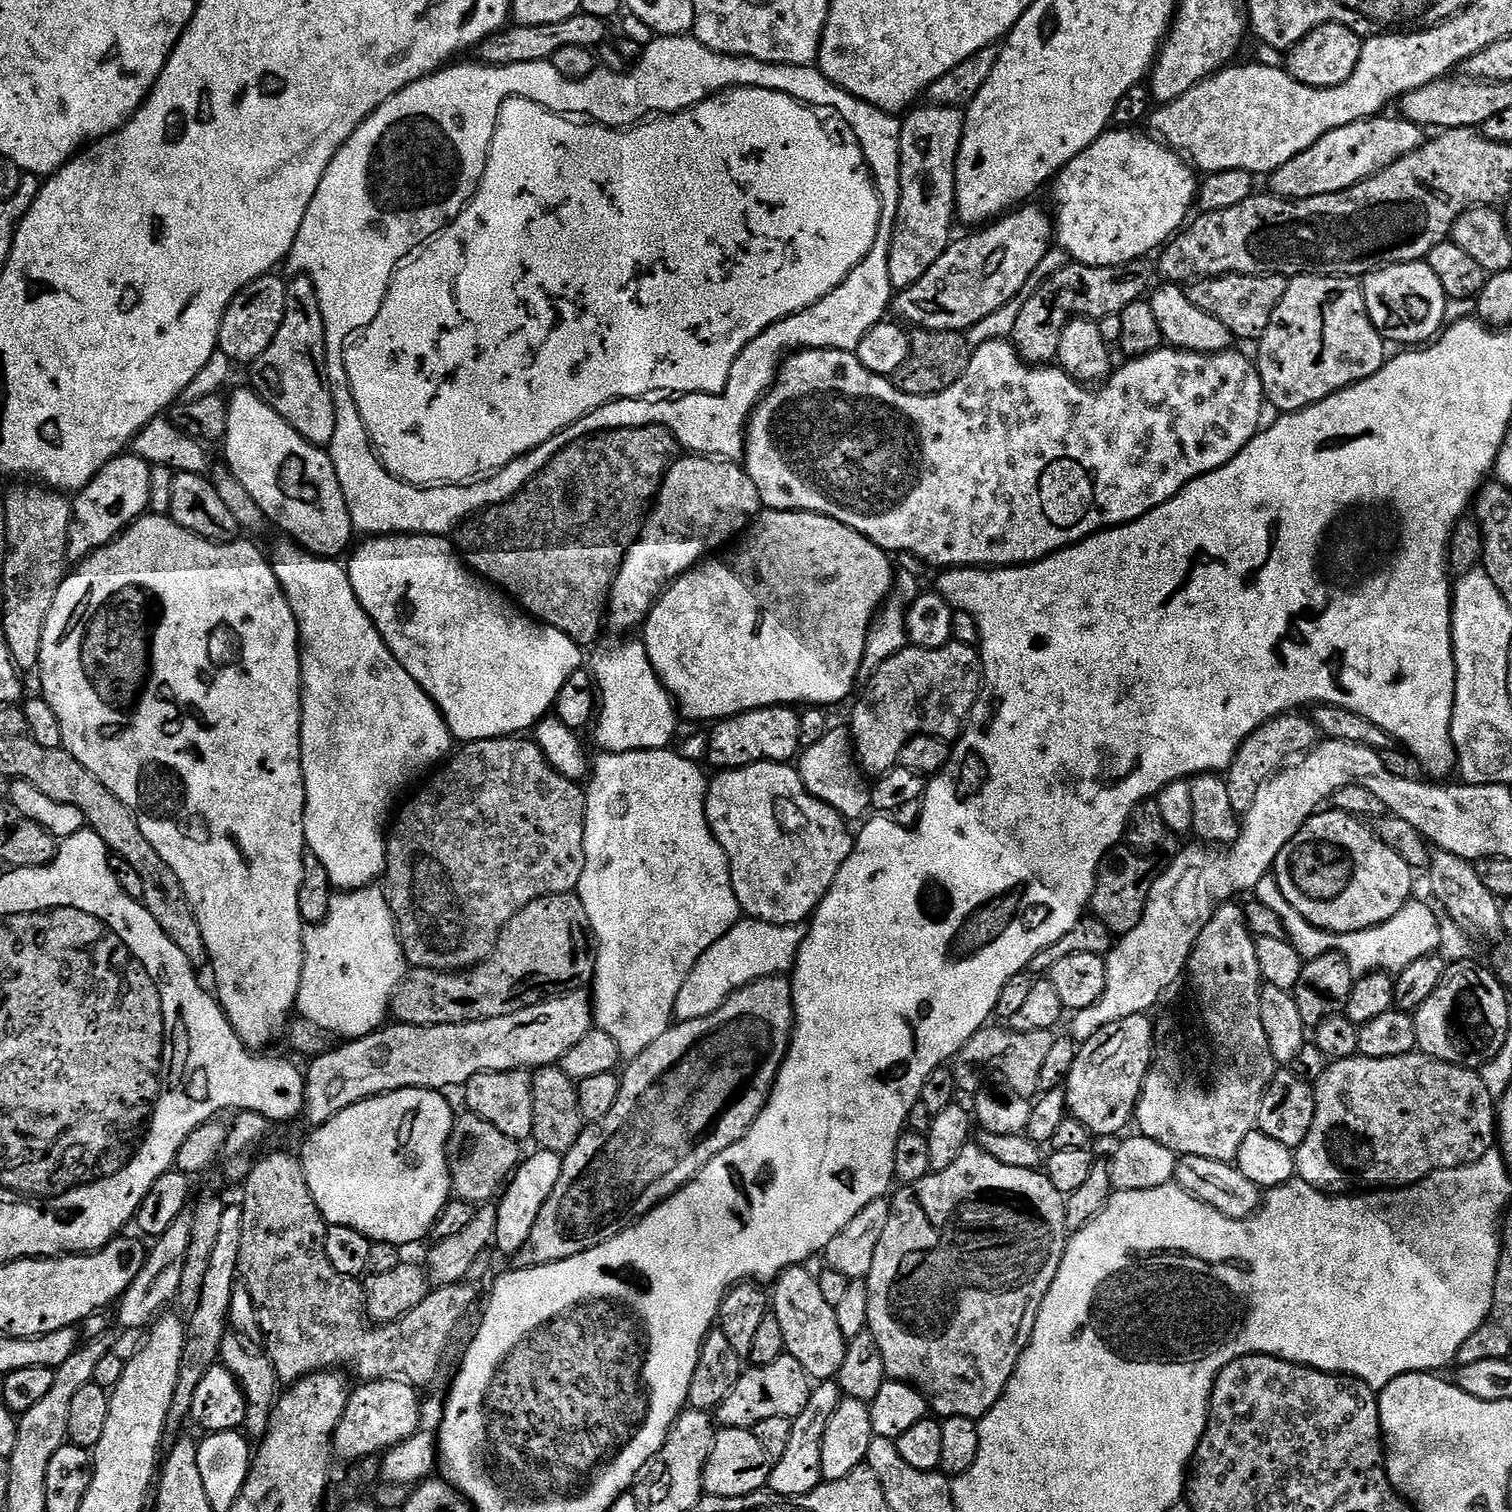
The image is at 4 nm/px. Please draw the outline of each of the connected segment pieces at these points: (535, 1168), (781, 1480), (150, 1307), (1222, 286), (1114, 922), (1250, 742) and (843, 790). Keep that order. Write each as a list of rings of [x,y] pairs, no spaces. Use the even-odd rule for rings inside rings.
[[[536,1150],[533,1156],[525,1155],[520,1161],[519,1168],[512,1173],[496,1210],[495,1251],[505,1252],[508,1258],[515,1257],[518,1250],[530,1238],[530,1230],[534,1230],[534,1222],[538,1222],[538,1214],[542,1214],[542,1206],[546,1206],[546,1198],[554,1194],[554,1186],[558,1182],[558,1174],[562,1174],[563,1155],[558,1152]]]
[[[835,1379],[821,1380],[813,1387],[810,1398],[806,1402],[806,1406],[802,1409],[802,1414],[792,1417],[792,1433],[790,1434],[790,1443],[786,1445],[786,1454],[782,1454],[782,1458],[778,1458],[772,1465],[772,1473],[768,1475],[766,1485],[767,1491],[778,1494],[779,1496],[805,1496],[810,1494],[824,1480],[822,1474],[822,1438],[826,1438],[826,1425],[830,1423],[830,1414],[834,1414],[834,1410],[838,1410],[842,1399],[839,1384]]]
[[[185,1214],[166,1230],[153,1244],[153,1248],[147,1253],[142,1270],[134,1282],[124,1292],[118,1301],[120,1308],[121,1329],[138,1328],[147,1329],[165,1311],[164,1308],[171,1300],[175,1301],[180,1294],[182,1282],[182,1266],[186,1262],[186,1250],[190,1250],[190,1234],[192,1233],[191,1215]]]
[[[1232,272],[1228,276],[1199,279],[1187,289],[1186,295],[1198,310],[1222,322],[1237,341],[1256,342],[1266,326],[1270,326],[1270,318],[1274,318],[1274,310],[1278,310],[1278,302],[1282,302],[1282,294],[1286,294],[1288,281],[1286,276],[1240,276]]]
[[[1117,846],[1104,855],[1104,861],[1096,868],[1096,885],[1090,908],[1113,934],[1134,930],[1134,926],[1142,922],[1150,890],[1156,881],[1153,864],[1148,862],[1149,856],[1140,856],[1127,846]]]
[[[1295,711],[1285,712],[1283,716],[1276,716],[1267,720],[1254,734],[1242,742],[1234,762],[1228,767],[1226,779],[1230,790],[1230,803],[1234,805],[1237,814],[1243,814],[1254,806],[1254,798],[1262,795],[1262,789],[1268,781],[1281,771],[1293,758],[1303,757],[1312,751],[1318,743],[1318,729],[1311,719]]]
[[[829,727],[822,742],[803,749],[798,760],[798,771],[805,790],[814,798],[826,802],[826,806],[838,810],[838,814],[847,821],[855,822],[864,811],[872,808],[872,788],[867,784],[869,781],[856,759],[852,737],[847,727]]]

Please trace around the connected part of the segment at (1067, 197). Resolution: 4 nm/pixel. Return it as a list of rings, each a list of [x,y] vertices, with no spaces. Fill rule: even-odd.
[[[1140,130],[1103,132],[1060,171],[1051,185],[1052,200],[1056,203],[1054,240],[1077,264],[1097,268],[1151,257],[1152,251],[1163,249],[1185,227],[1188,211],[1193,211],[1198,191],[1198,176],[1193,165],[1159,139],[1136,131]]]

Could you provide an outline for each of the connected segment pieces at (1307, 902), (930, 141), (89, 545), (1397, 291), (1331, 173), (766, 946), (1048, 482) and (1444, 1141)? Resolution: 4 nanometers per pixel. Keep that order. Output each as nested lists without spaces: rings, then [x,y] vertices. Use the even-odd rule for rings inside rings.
[[[1328,810],[1317,811],[1309,820],[1303,821],[1299,825],[1301,828],[1292,832],[1282,854],[1278,854],[1274,875],[1286,902],[1290,902],[1306,922],[1327,932],[1361,932],[1394,918],[1394,914],[1413,899],[1414,869],[1406,866],[1386,842],[1378,839],[1363,819],[1339,810],[1324,811]]]
[[[929,103],[928,108],[920,107],[913,107],[900,124],[901,196],[893,240],[886,244],[890,282],[896,290],[914,286],[914,282],[942,258],[954,239],[956,159],[964,133],[964,112],[934,103]]]
[[[116,456],[71,501],[72,525],[69,527],[68,560],[79,562],[114,542],[120,534],[149,511],[150,476],[153,465],[142,458]]]
[[[1426,262],[1389,264],[1386,268],[1377,268],[1376,271],[1369,272],[1363,277],[1362,287],[1366,298],[1366,310],[1370,314],[1372,325],[1380,331],[1385,341],[1392,343],[1393,340],[1396,344],[1404,344],[1400,346],[1420,346],[1431,341],[1445,327],[1444,311],[1449,299],[1444,295],[1442,282],[1438,282],[1434,270],[1430,270]]]
[[[1403,118],[1384,119],[1359,120],[1338,130],[1330,130],[1321,140],[1314,142],[1314,146],[1290,158],[1286,166],[1271,173],[1271,191],[1290,200],[1305,200],[1322,194],[1341,192],[1398,162],[1398,158],[1418,150],[1425,143],[1425,129]]]
[[[741,918],[725,936],[714,942],[714,946],[710,946],[710,950],[706,950],[706,954],[702,954],[702,958],[698,958],[694,970],[690,970],[690,978],[686,978],[682,990],[678,990],[679,1019],[706,1018],[721,1008],[739,988],[767,976],[791,973],[796,954],[807,936],[807,923],[778,926],[765,920]]]
[[[1007,339],[990,340],[984,345],[974,348],[970,358],[970,366],[966,366],[966,374],[950,386],[950,390],[939,392],[936,396],[911,396],[896,388],[895,383],[887,376],[879,376],[862,366],[862,362],[856,357],[855,352],[843,352],[842,350],[830,350],[829,348],[802,348],[793,351],[784,357],[780,371],[776,374],[776,380],[759,404],[752,410],[752,417],[748,419],[748,427],[744,434],[744,455],[742,457],[743,467],[746,469],[748,477],[758,486],[760,503],[765,509],[774,512],[817,512],[819,516],[832,516],[838,522],[850,526],[856,532],[861,532],[866,538],[870,538],[879,548],[884,549],[889,554],[896,552],[909,552],[912,556],[917,556],[920,560],[925,560],[928,564],[933,564],[936,570],[947,570],[949,568],[1006,568],[1009,566],[1019,566],[1021,564],[1035,564],[1037,560],[1042,560],[1054,552],[1061,552],[1063,548],[1070,548],[1073,544],[1078,544],[1092,535],[1093,532],[1101,531],[1105,528],[1114,528],[1118,524],[1129,524],[1131,520],[1142,518],[1150,510],[1162,506],[1170,498],[1174,498],[1182,489],[1194,478],[1206,474],[1215,468],[1221,468],[1226,462],[1230,462],[1244,447],[1256,437],[1256,433],[1261,431],[1262,423],[1260,419],[1264,416],[1266,409],[1266,397],[1260,372],[1256,368],[1253,357],[1243,356],[1237,350],[1227,352],[1194,353],[1187,351],[1177,351],[1171,346],[1161,346],[1155,351],[1146,353],[1136,359],[1129,359],[1124,365],[1117,367],[1107,381],[1099,386],[1085,386],[1073,376],[1067,376],[1063,367],[1060,366],[1033,366],[1020,359],[1016,349],[1012,347]]]
[[[1417,1050],[1408,1052],[1398,1058],[1370,1058],[1359,1054],[1345,1060],[1333,1060],[1322,1078],[1316,1081],[1316,1109],[1314,1110],[1314,1126],[1310,1126],[1310,1134],[1295,1149],[1296,1176],[1319,1192],[1329,1194],[1348,1194],[1353,1190],[1391,1190],[1393,1188],[1406,1188],[1410,1184],[1417,1184],[1422,1178],[1434,1174],[1438,1170],[1450,1170],[1457,1166],[1466,1166],[1478,1162],[1486,1153],[1493,1151],[1498,1140],[1498,1104],[1492,1099],[1490,1090],[1486,1090],[1486,1082],[1482,1082],[1479,1071],[1475,1068],[1463,1068],[1450,1062],[1435,1060],[1425,1056]]]

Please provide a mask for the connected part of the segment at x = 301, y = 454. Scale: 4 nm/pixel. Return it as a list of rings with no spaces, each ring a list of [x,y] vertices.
[[[245,386],[245,388],[238,389],[233,396],[229,395],[227,397],[227,404],[229,421],[226,424],[227,433],[222,441],[222,447],[224,447],[224,456],[222,456],[222,458],[228,468],[233,472],[234,478],[242,484],[242,488],[245,489],[247,493],[250,494],[250,497],[253,498],[254,502],[261,507],[267,520],[275,525],[275,527],[277,524],[277,526],[284,531],[283,535],[285,537],[291,538],[295,543],[299,544],[301,548],[304,548],[307,552],[314,553],[316,556],[326,556],[329,558],[343,557],[343,552],[346,551],[345,553],[347,553],[349,551],[348,543],[351,542],[352,536],[354,537],[354,529],[352,526],[352,519],[350,518],[350,510],[346,506],[346,498],[342,494],[342,486],[338,482],[338,474],[332,465],[331,455],[329,455],[323,447],[312,445],[302,434],[298,434],[292,429],[290,425],[266,403],[263,397],[251,387]]]

